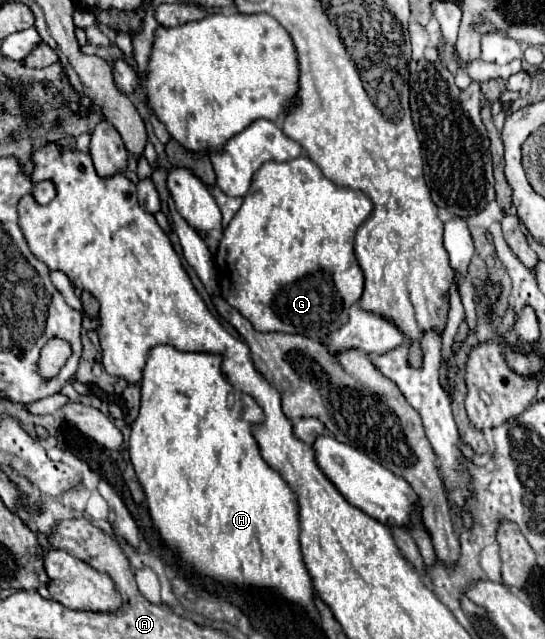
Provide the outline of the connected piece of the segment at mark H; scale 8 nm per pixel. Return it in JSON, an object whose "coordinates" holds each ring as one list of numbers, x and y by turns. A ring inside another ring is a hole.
{"coordinates":[[153,346,149,350,149,358,147,364,143,368,143,380,141,380,141,410,139,416,135,418,135,422,131,424,131,438,129,438,129,454,131,454,131,462,135,466,135,472,139,476,139,482,145,490,147,496,147,506,153,518,153,524,157,526,159,534,163,536,163,540,185,560,187,566,193,566,199,574,211,576,227,586,265,586,265,588,273,588,275,592,279,592,283,598,299,604,299,606,307,606,313,596,315,590,311,586,311,578,309,572,303,564,301,558,301,550,299,550,299,520,297,520,297,502,295,502,295,494,291,494,291,488,283,482,283,478,279,474,275,474,275,470,271,470,271,466,267,466,267,462,261,456,259,444,253,436,253,428,257,426,257,422,263,422,263,410,257,404,257,400,249,394,241,394,239,390,235,390,229,380,223,376,223,356,221,354,211,354,211,352,181,352,173,346],[229,394,233,394,233,406,227,404]]}

